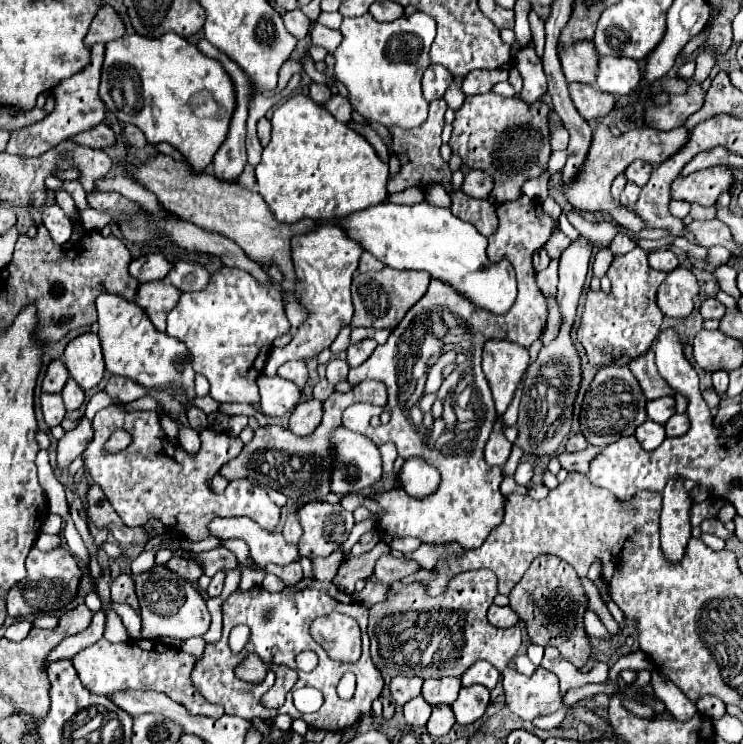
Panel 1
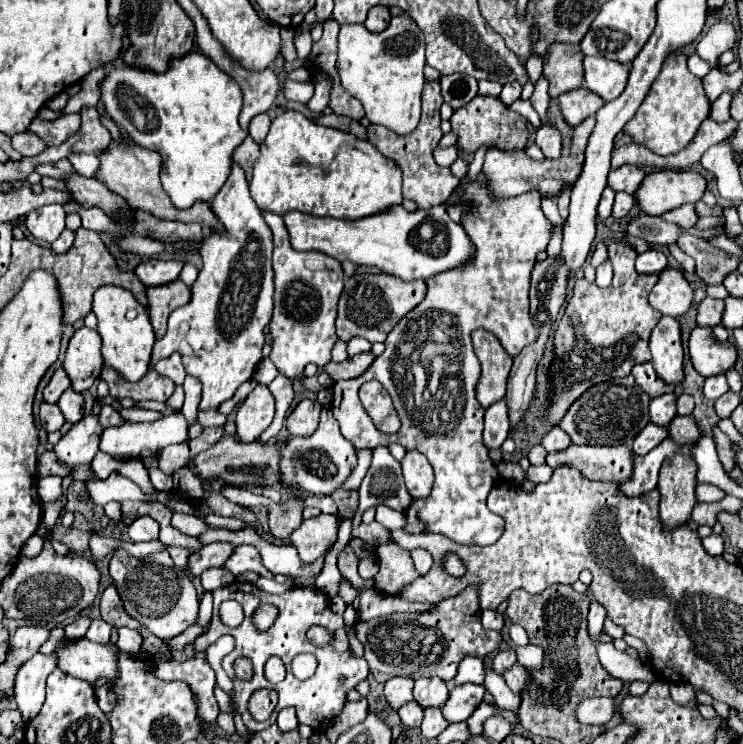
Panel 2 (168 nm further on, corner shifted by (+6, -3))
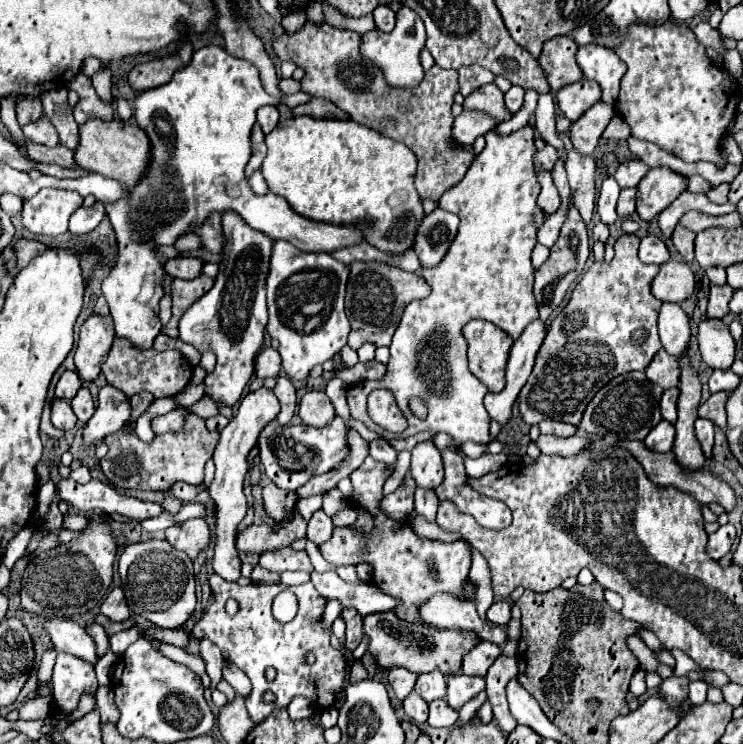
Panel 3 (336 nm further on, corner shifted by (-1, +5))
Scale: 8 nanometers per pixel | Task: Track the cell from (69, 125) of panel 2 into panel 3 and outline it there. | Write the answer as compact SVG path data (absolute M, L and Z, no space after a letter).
M20 98L16 102L16 114L18 114L18 124L26 126L30 122L36 122L44 116L44 108L40 104L40 98Z

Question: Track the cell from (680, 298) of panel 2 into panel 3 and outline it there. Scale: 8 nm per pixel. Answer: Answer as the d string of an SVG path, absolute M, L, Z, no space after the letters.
M668 260L652 280L652 294L662 302L684 302L694 292L694 274L684 262Z

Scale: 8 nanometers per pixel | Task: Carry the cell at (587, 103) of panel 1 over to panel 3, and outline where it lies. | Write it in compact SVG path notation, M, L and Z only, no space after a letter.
M588 78L570 84L556 94L562 114L572 122L578 120L590 106L600 102L600 96L602 96L602 88L596 84L596 80L588 80Z

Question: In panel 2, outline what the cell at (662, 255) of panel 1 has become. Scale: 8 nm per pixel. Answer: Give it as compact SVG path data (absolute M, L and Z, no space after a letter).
M655 248L639 254L635 262L639 274L659 274L661 270L665 270L665 266L667 266L667 256Z

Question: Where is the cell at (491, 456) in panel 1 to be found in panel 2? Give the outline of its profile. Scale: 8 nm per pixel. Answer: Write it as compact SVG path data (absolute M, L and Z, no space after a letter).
M503 398L485 410L483 442L487 448L501 448L507 436L509 436L509 412L507 400Z

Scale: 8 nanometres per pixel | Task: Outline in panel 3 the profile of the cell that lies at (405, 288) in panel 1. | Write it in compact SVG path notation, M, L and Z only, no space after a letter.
M356 262L350 266L346 288L346 316L352 324L348 346L358 350L364 342L390 346L404 308L418 298L428 298L430 286L418 272L406 272L384 262Z

